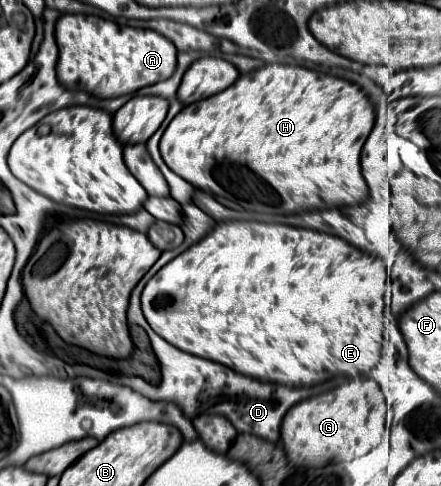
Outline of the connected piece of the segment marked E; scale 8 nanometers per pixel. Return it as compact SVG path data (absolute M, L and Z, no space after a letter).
M224 221L218 223L204 239L188 247L176 259L166 263L144 287L142 291L142 311L148 325L170 345L204 357L208 361L216 361L220 365L230 367L236 373L254 377L258 381L278 383L286 387L312 386L310 377L318 375L318 365L332 375L358 377L366 375L380 361L380 339L382 339L382 319L384 319L384 283L388 279L388 267L380 257L372 257L354 245L342 241L340 237L318 233L312 229L298 229L278 223L248 223L248 221Z

